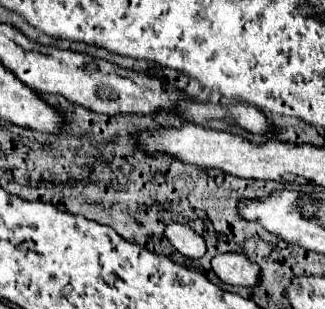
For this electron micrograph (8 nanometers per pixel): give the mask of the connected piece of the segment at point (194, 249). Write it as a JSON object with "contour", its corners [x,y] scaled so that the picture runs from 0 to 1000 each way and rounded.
{"contour":[[[542,722],[517,728],[511,735],[511,767],[529,786],[529,799],[578,838],[622,838],[628,819],[634,819],[628,773],[572,728],[542,728]]]}

